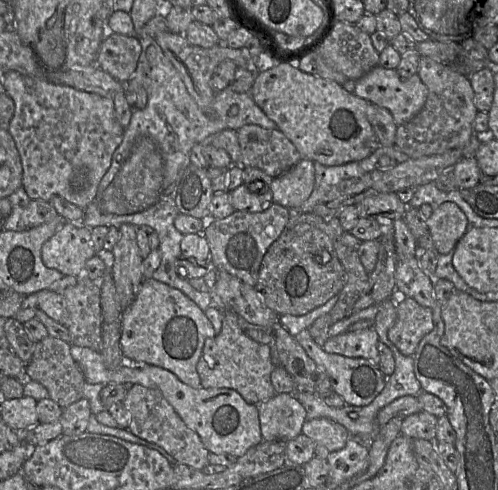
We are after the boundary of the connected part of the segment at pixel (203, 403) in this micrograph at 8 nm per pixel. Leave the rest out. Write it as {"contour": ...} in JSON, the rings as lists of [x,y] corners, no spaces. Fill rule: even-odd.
{"contour":[[[71,345],[70,353],[82,370],[86,382],[90,384],[140,384],[158,390],[184,423],[200,436],[210,453],[231,454],[240,457],[251,447],[263,441],[258,405],[247,403],[234,389],[193,388],[183,383],[171,371],[146,363],[126,361],[119,368],[109,370],[105,366],[101,352],[88,347]]]}

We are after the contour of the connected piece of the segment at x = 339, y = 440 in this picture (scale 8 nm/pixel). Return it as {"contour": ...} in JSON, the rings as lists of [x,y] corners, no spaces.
{"contour":[[[328,418],[306,420],[301,431],[315,444],[325,446],[329,452],[341,450],[351,438],[344,426]]]}

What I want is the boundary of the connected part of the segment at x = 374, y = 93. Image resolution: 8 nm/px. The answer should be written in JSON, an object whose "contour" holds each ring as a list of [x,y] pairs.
{"contour":[[[378,65],[356,80],[354,94],[371,104],[389,110],[396,125],[399,126],[410,121],[421,111],[428,97],[428,89],[418,74],[403,78],[396,69],[386,69]]]}

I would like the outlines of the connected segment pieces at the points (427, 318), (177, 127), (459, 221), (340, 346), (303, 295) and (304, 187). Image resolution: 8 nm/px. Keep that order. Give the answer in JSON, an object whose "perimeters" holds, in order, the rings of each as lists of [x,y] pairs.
{"perimeters":[[[[396,298],[396,319],[388,331],[388,338],[401,354],[413,356],[419,342],[433,327],[430,308],[412,298]]],[[[144,27],[139,40],[142,52],[136,70],[131,78],[123,84],[130,106],[135,106],[138,91],[142,87],[147,91],[148,103],[144,109],[133,108],[131,120],[124,131],[122,142],[112,155],[111,165],[100,181],[94,199],[84,209],[81,224],[90,229],[96,226],[117,227],[119,229],[122,224],[132,224],[136,227],[147,225],[154,229],[159,239],[161,261],[159,267],[152,274],[152,278],[180,290],[204,312],[211,306],[210,292],[194,289],[188,280],[180,278],[175,271],[175,263],[182,257],[180,243],[183,237],[183,234],[174,226],[174,220],[180,213],[175,198],[181,177],[191,164],[190,151],[194,145],[207,142],[210,136],[214,136],[224,129],[238,130],[248,124],[259,125],[266,129],[277,129],[277,125],[255,103],[250,92],[238,93],[231,87],[216,92],[213,102],[215,117],[206,116],[188,93],[179,72],[165,56],[155,38],[144,33]]],[[[444,202],[427,219],[428,232],[434,242],[437,254],[453,250],[468,231],[468,219],[454,202]]],[[[374,328],[343,332],[336,336],[329,337],[323,345],[325,352],[339,354],[349,358],[364,358],[378,367],[378,334]]],[[[291,211],[284,230],[270,245],[262,259],[254,288],[259,293],[265,306],[279,316],[302,316],[325,304],[333,296],[339,295],[346,282],[347,273],[334,250],[327,219],[312,212]]],[[[301,159],[294,167],[269,185],[273,203],[290,210],[298,210],[311,195],[315,184],[314,162]]]]}

